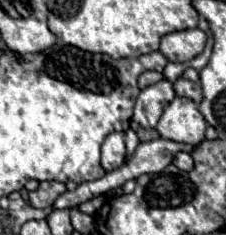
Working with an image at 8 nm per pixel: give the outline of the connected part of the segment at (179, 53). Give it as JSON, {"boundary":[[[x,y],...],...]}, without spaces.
{"boundary":[[[199,27],[175,31],[175,33],[169,33],[161,39],[159,51],[167,57],[167,61],[185,63],[203,51],[205,41],[207,41],[207,35]]]}

